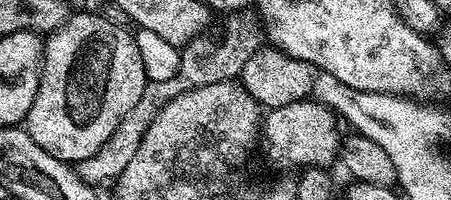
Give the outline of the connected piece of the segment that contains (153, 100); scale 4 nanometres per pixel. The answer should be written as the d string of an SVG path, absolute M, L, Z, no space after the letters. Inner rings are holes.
M232 16L226 24L226 34L224 42L216 42L208 39L208 36L201 36L194 41L188 43L181 49L181 64L178 73L173 79L166 81L152 81L144 86L142 96L138 103L130 108L129 112L123 117L118 124L118 128L111 134L108 144L116 142L116 138L120 138L120 142L124 142L124 146L128 146L128 154L124 154L124 158L120 158L120 168L124 169L130 160L134 158L141 144L141 136L144 134L148 124L152 122L154 116L172 99L176 99L182 92L192 91L195 87L205 87L206 84L222 83L237 79L242 68L245 67L246 61L250 60L250 56L260 48L259 33L242 19L240 16ZM132 114L136 114L136 122L132 122Z

